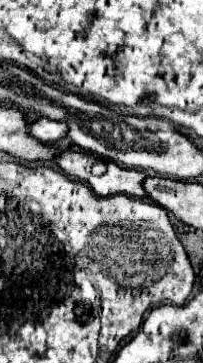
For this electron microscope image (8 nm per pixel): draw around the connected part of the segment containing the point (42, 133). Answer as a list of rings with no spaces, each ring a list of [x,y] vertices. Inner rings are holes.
[[[42,117],[42,119],[36,119],[36,121],[30,123],[30,131],[28,133],[32,133],[32,137],[38,139],[38,141],[48,143],[48,141],[56,141],[56,139],[64,137],[66,135],[66,125]]]

